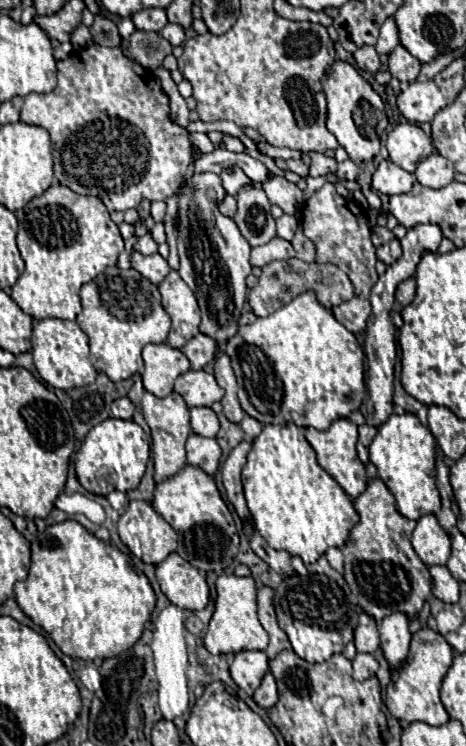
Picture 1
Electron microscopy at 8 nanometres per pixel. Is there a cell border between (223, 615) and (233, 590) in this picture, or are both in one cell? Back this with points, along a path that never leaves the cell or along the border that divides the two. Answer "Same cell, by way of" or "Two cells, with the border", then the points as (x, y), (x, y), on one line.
Same cell, by way of (223, 613)

